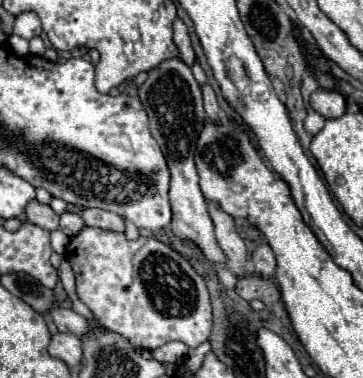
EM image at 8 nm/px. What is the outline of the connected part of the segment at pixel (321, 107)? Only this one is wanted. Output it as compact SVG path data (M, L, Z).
M319 89L311 95L309 99L311 107L325 119L335 119L335 117L341 117L347 109L347 103L345 103L345 97L335 93L335 91L329 91L329 89Z

